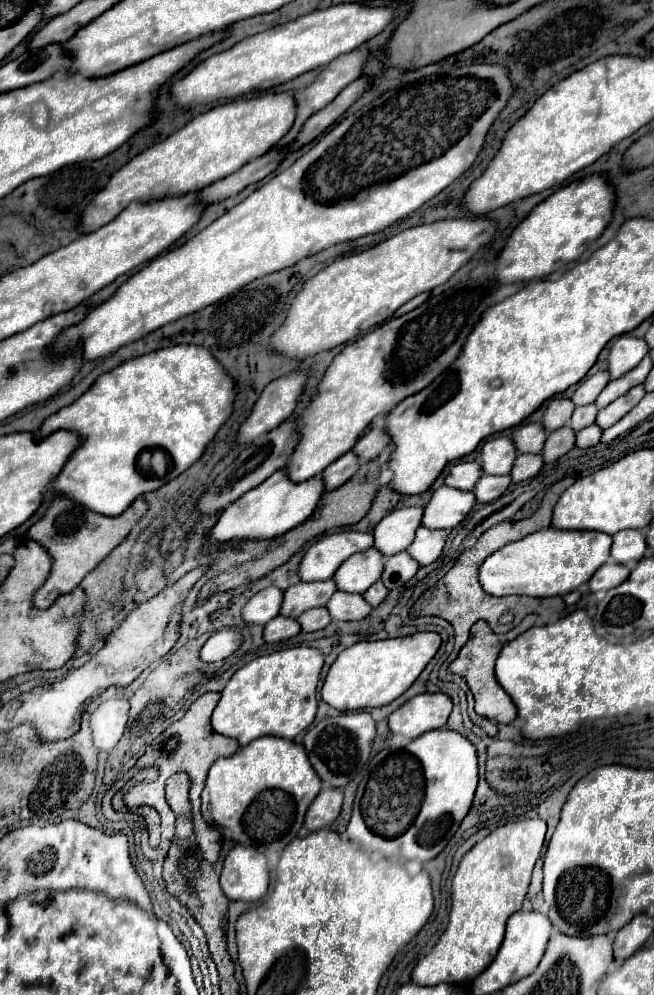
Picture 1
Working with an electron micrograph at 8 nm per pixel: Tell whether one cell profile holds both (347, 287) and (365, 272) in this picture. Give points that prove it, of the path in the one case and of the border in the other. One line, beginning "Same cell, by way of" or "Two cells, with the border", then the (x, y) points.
Same cell, by way of (354, 277)

